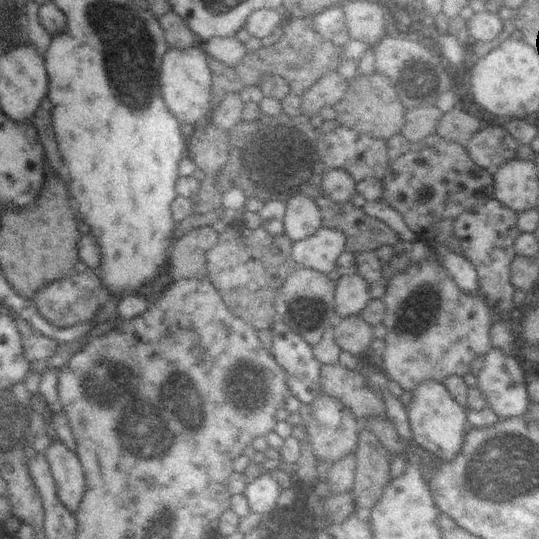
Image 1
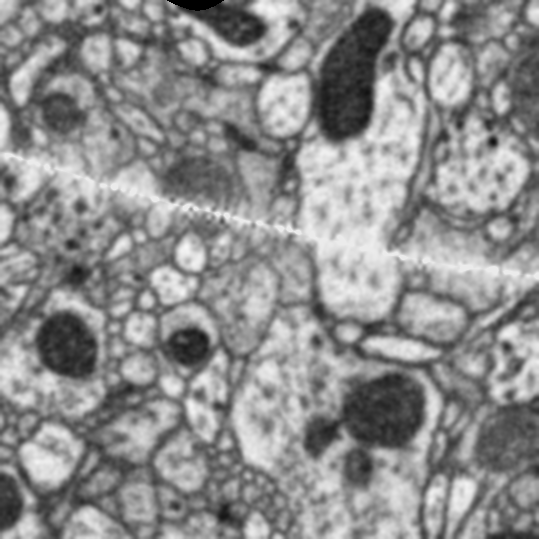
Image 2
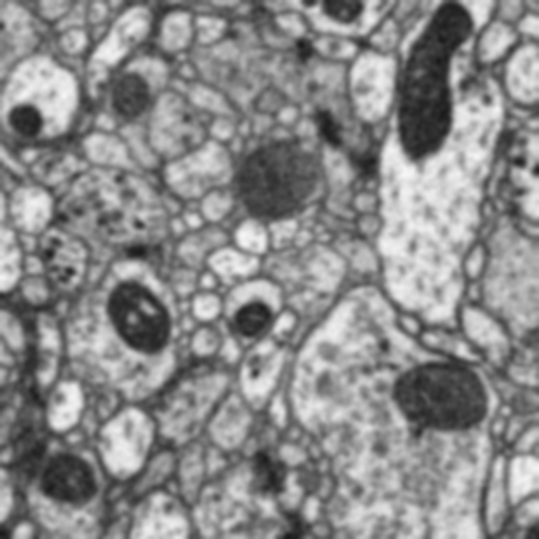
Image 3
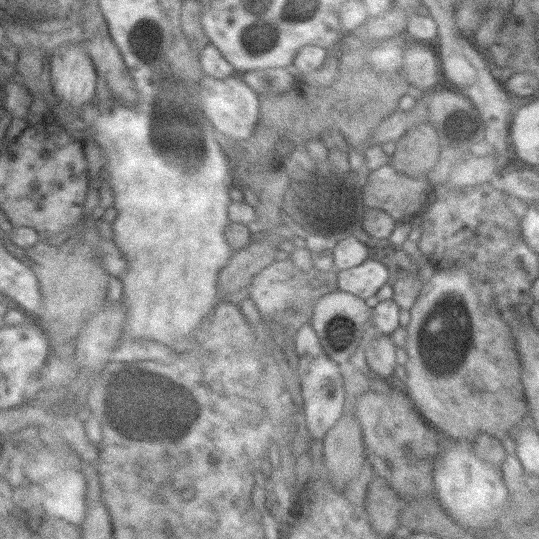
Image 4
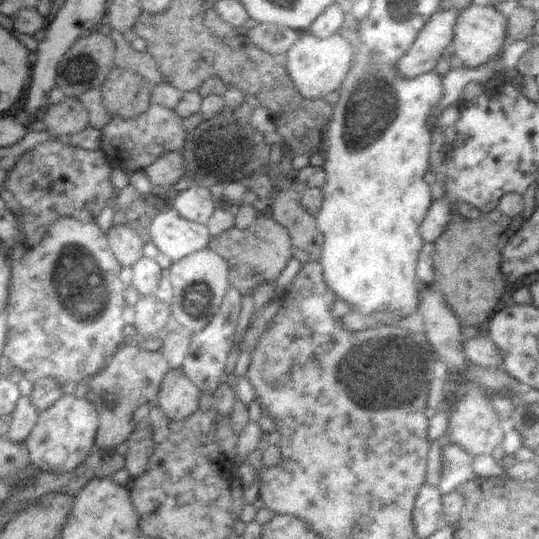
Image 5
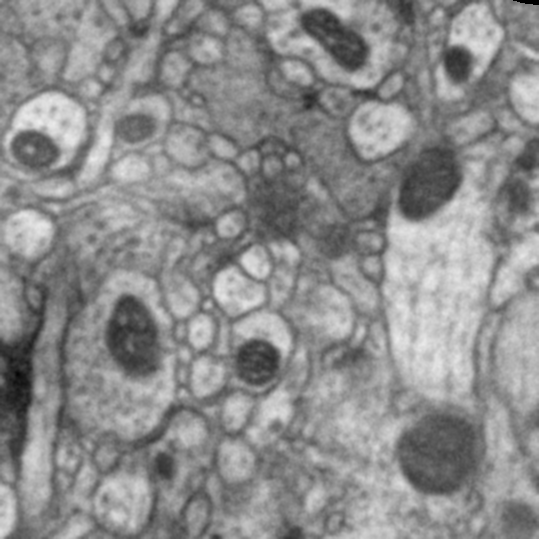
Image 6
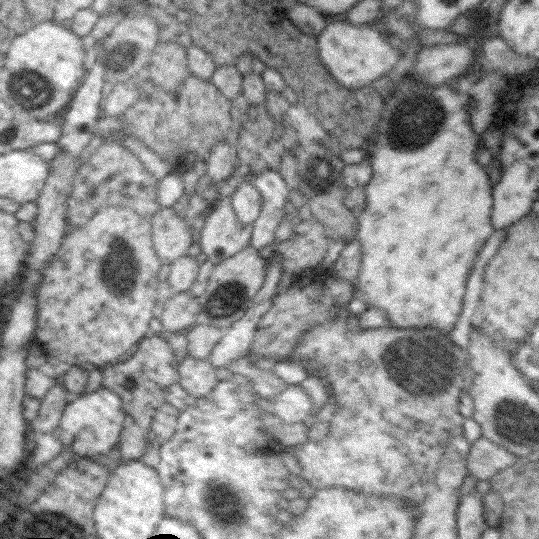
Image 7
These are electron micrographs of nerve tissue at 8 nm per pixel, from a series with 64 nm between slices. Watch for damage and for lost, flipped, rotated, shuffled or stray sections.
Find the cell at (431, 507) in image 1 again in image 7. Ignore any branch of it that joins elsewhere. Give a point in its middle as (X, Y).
(131, 506)

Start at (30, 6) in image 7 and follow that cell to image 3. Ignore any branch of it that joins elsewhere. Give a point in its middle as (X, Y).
(56, 0)

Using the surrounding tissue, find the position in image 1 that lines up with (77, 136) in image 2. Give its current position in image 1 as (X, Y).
(405, 104)

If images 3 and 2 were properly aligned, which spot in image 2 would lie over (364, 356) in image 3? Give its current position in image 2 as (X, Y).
(300, 389)

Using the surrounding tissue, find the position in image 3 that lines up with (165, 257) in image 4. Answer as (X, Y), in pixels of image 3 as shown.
(431, 253)

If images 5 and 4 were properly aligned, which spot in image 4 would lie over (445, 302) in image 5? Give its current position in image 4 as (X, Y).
(91, 330)

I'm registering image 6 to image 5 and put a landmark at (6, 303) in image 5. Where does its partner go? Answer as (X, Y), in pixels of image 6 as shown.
(62, 360)

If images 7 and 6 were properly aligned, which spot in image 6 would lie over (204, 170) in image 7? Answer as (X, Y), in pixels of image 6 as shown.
(213, 231)

